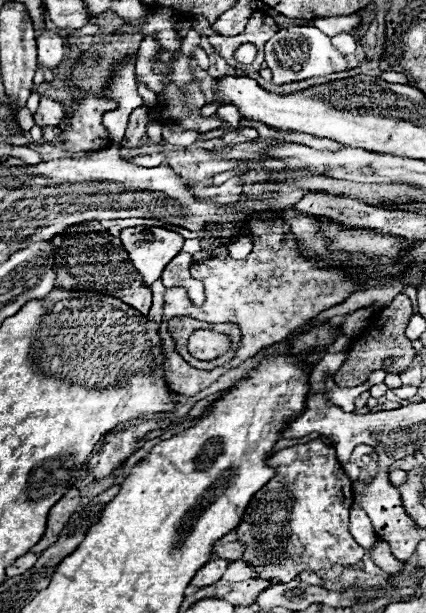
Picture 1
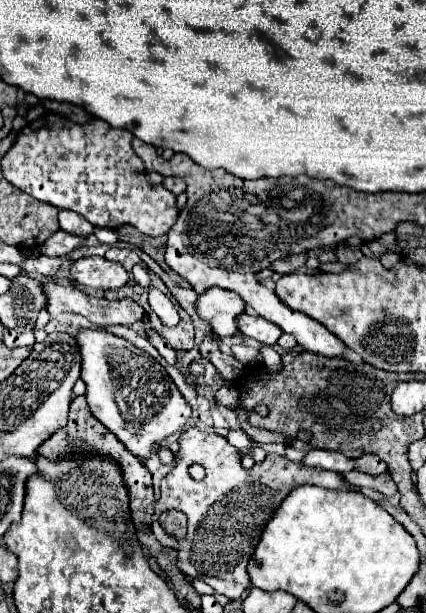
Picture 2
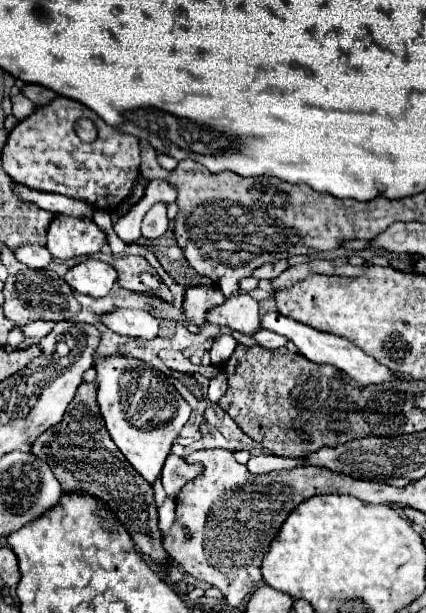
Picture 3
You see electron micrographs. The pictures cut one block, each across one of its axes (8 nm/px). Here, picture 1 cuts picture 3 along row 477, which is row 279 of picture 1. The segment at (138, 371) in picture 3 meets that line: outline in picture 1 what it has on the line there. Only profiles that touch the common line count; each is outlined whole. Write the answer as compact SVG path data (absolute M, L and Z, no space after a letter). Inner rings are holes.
M134 226L120 232L120 240L132 264L150 286L160 280L166 264L180 252L184 238L160 226Z

